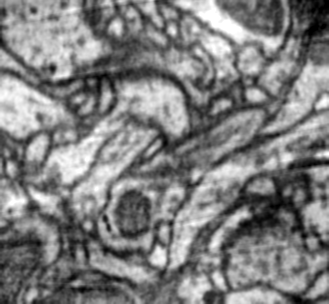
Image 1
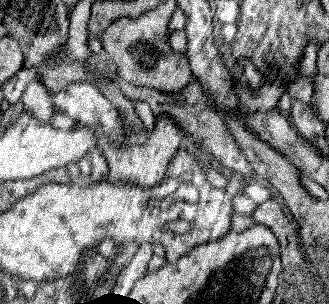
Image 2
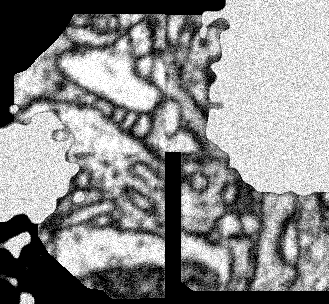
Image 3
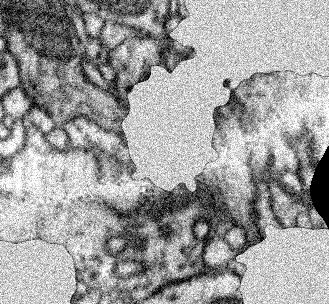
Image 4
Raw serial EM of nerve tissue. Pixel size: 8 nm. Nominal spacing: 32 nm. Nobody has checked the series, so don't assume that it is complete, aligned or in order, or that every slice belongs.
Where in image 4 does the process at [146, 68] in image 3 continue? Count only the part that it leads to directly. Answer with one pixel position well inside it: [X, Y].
[57, 139]

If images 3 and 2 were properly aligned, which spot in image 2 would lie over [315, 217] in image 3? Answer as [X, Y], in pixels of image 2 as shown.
[309, 150]

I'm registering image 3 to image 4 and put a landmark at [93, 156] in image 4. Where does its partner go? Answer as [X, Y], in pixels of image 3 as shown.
[164, 97]

